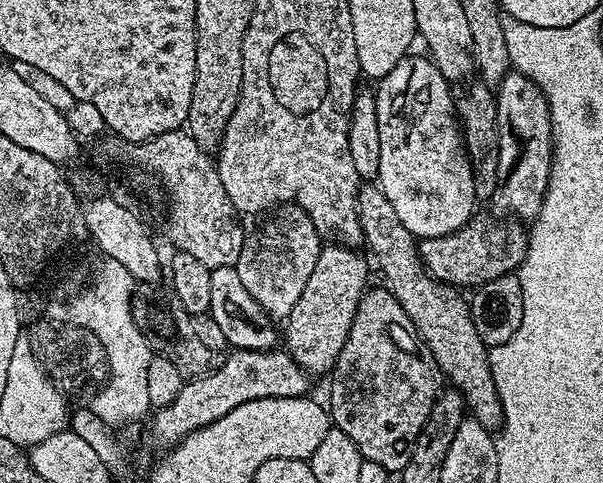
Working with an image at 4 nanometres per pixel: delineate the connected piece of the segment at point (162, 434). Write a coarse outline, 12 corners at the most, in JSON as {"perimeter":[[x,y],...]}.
{"perimeter":[[281,348],[235,349],[153,414],[173,446],[240,403],[301,397],[308,374]]}

